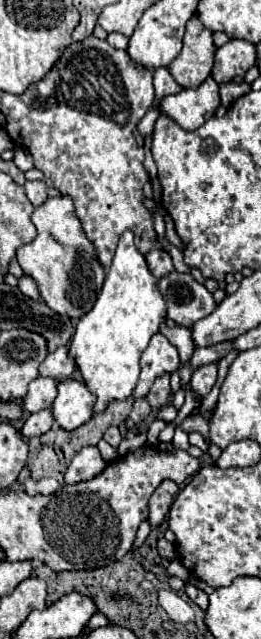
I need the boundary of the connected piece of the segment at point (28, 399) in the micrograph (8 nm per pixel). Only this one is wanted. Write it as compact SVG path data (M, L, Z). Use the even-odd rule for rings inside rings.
M37 377L29 385L29 393L23 399L23 409L27 413L37 413L53 405L59 381L53 377Z

